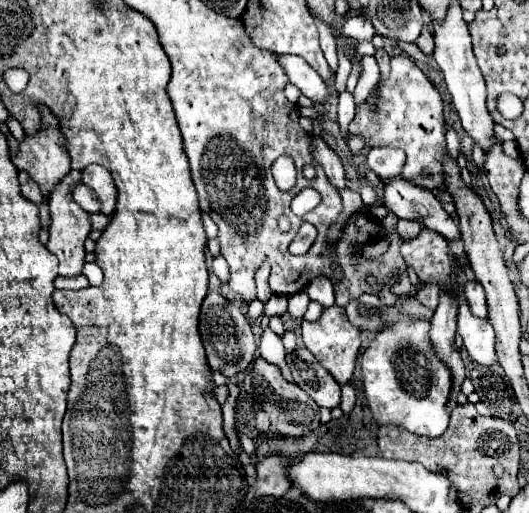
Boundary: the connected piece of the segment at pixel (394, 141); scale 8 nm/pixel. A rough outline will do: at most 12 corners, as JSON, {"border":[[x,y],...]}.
{"border":[[407,55],[391,57],[377,109],[357,107],[349,135],[407,153],[443,183],[445,119],[435,85]]}

